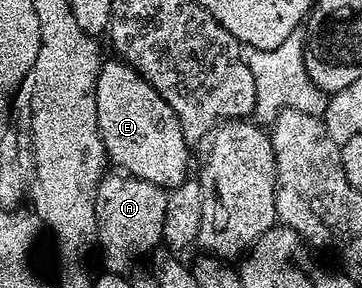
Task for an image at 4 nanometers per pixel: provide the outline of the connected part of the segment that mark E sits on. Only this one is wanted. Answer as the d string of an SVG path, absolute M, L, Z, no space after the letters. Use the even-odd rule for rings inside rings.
M119 58L105 59L96 79L96 105L98 106L98 130L109 161L117 169L137 176L146 182L154 182L160 188L177 188L189 179L189 144L184 140L182 126L170 110L166 98L146 82Z

